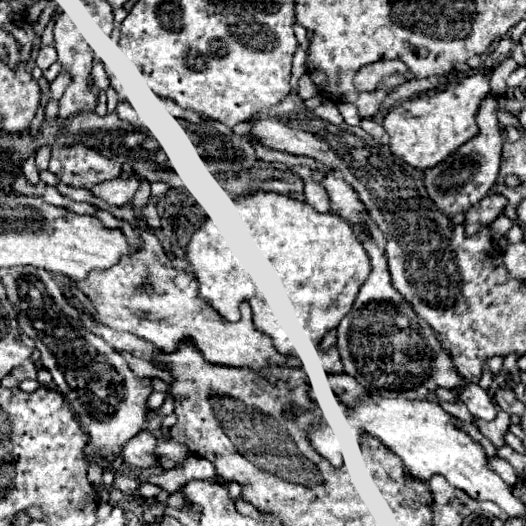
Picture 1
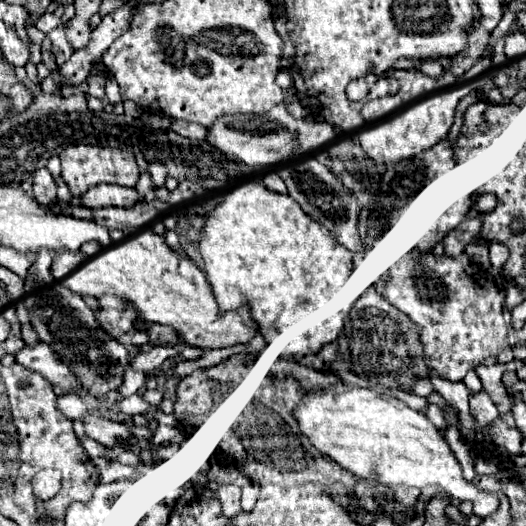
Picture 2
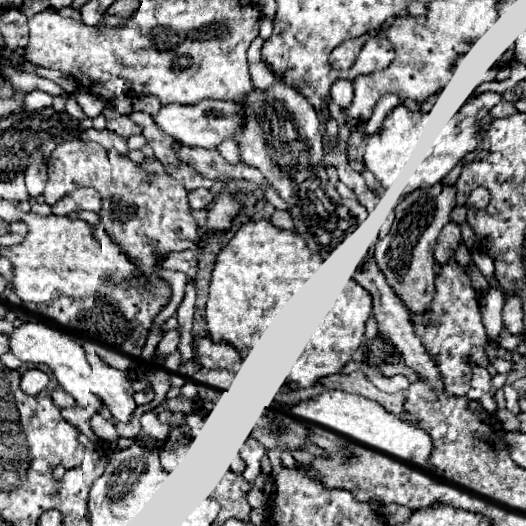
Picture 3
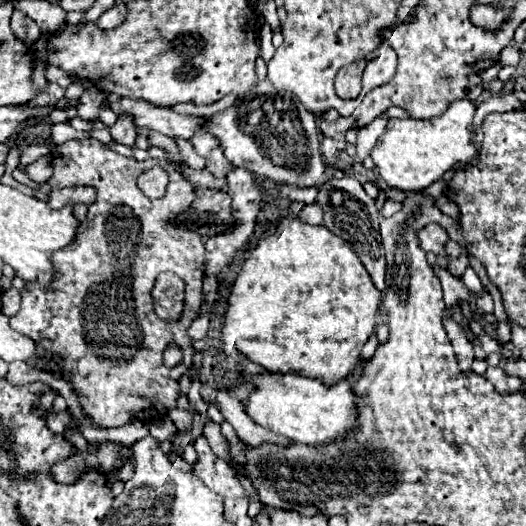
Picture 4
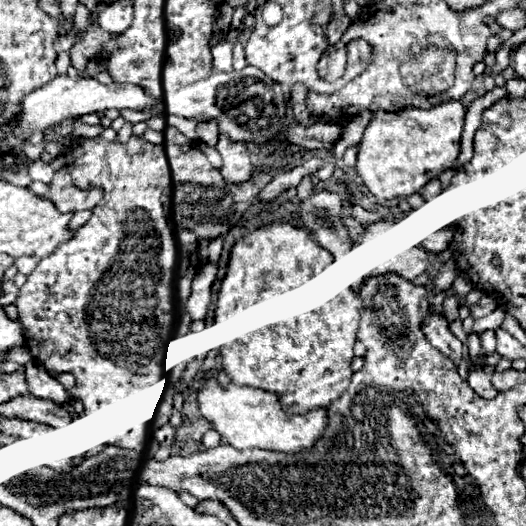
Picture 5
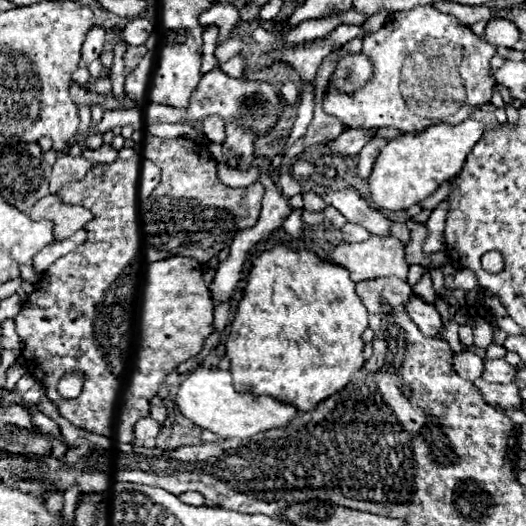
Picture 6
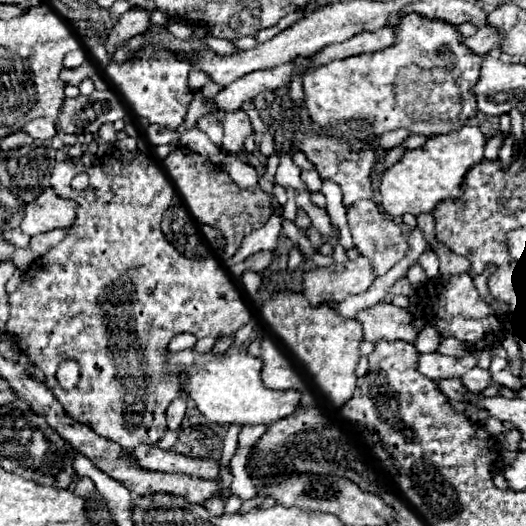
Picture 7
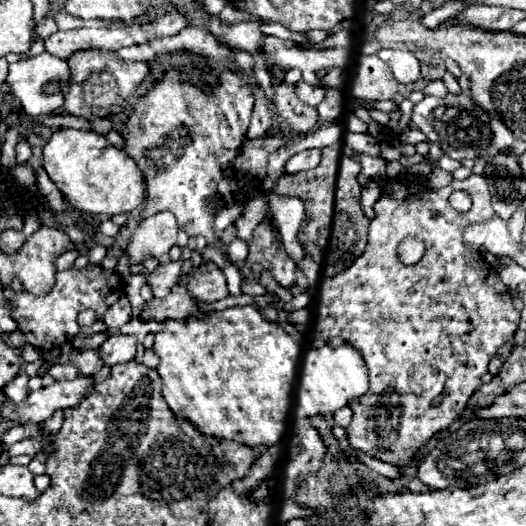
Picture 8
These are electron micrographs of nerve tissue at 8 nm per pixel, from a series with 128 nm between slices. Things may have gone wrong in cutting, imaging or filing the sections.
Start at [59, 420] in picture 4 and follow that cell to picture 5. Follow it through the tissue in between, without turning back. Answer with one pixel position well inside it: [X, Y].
[34, 409]

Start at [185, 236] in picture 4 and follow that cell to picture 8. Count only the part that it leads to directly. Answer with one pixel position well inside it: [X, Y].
[427, 327]

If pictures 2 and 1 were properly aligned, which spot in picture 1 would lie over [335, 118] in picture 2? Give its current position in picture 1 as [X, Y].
[342, 104]

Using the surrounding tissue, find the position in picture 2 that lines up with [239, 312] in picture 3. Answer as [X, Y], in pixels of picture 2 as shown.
[249, 302]

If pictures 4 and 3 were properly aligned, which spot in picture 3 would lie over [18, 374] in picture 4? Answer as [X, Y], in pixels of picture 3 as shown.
[10, 358]

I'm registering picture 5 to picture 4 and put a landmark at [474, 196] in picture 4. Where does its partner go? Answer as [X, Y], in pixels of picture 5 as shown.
[480, 216]

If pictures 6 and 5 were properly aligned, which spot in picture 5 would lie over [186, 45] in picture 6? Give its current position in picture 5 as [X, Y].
[182, 41]

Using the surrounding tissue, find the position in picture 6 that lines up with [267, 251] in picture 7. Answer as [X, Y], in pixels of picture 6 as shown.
[262, 237]

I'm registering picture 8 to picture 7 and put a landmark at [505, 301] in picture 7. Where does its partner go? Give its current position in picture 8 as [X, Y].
[21, 295]

